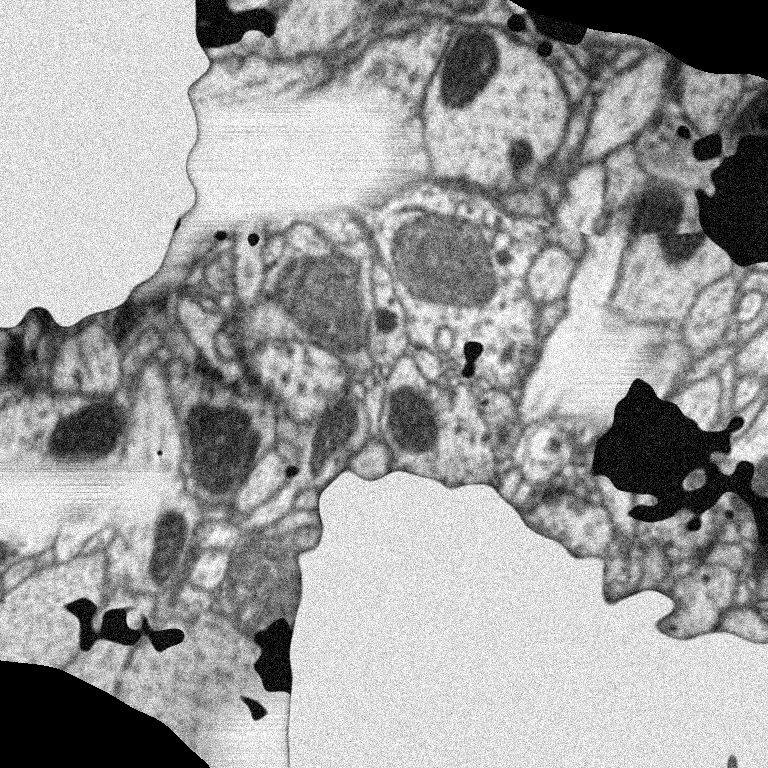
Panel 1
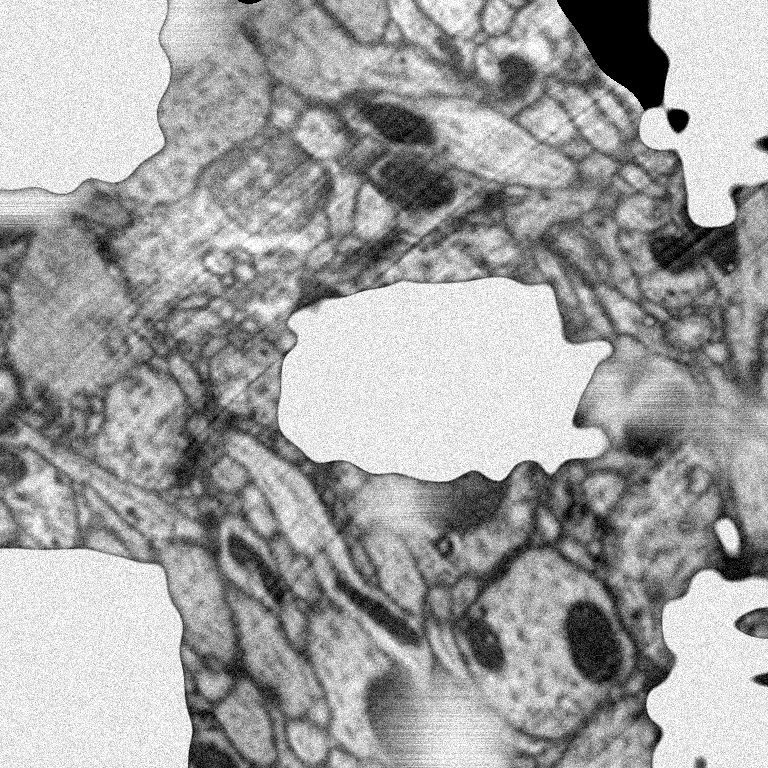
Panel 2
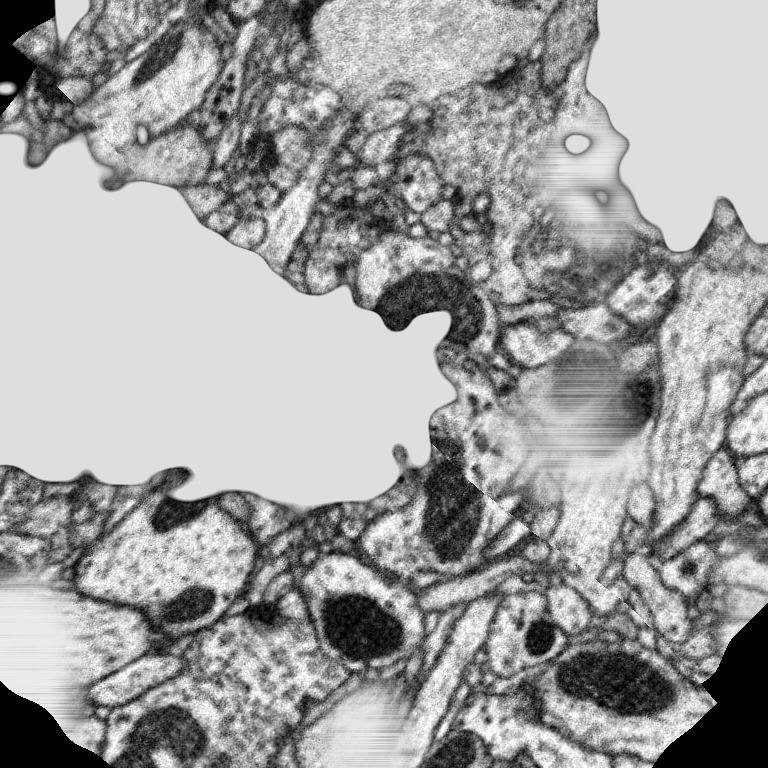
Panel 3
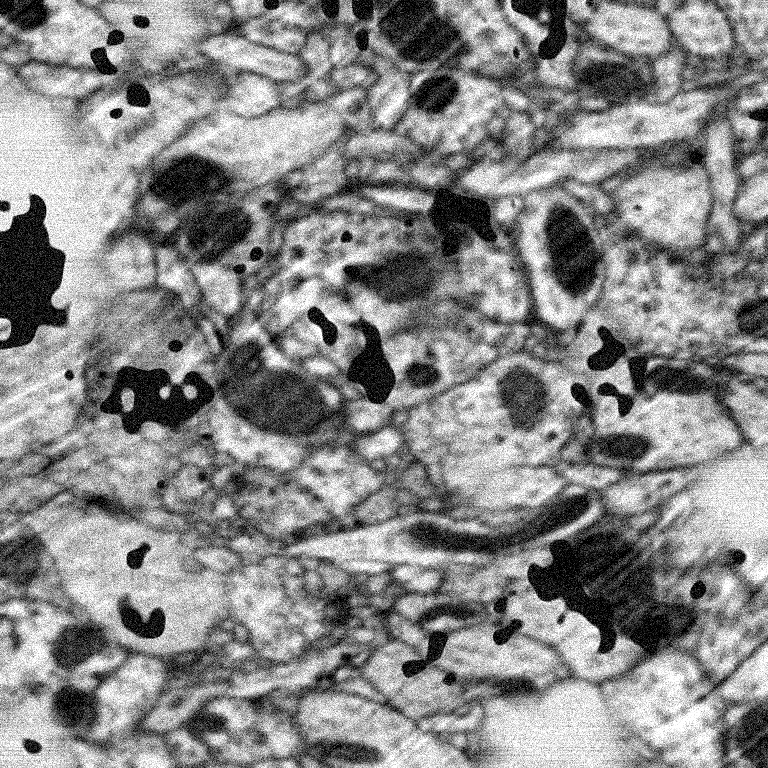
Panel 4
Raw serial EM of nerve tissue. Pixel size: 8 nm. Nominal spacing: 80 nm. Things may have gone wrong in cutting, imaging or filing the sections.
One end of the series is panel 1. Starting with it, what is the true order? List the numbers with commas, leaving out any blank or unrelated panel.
1, 2, 4, 3

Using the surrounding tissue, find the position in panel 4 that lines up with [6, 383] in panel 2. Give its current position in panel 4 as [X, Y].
[143, 670]

